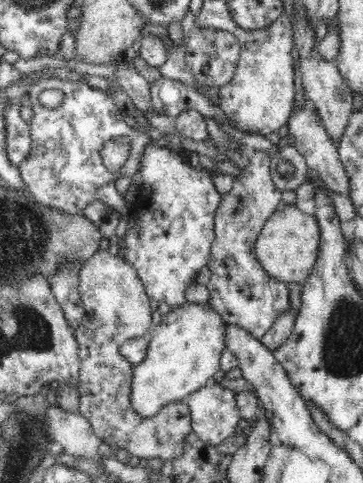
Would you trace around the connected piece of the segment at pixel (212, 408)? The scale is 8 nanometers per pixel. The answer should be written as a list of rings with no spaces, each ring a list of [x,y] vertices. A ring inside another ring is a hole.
[[[213,381],[188,396],[192,432],[199,440],[219,446],[243,423],[235,392]]]

